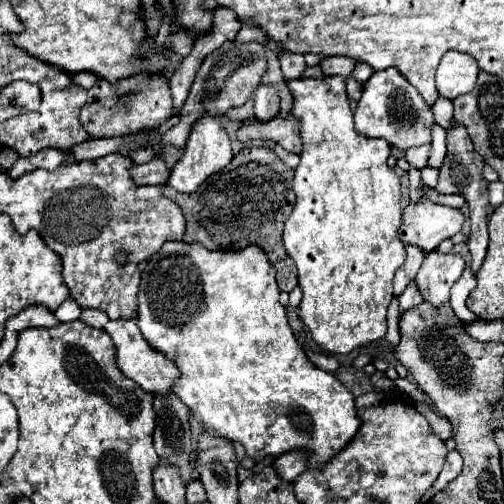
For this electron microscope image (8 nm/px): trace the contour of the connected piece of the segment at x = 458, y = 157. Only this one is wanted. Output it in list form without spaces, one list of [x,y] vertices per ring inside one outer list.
[[[452,119],[452,125],[446,129],[446,147],[448,147],[448,155],[446,155],[442,167],[438,169],[438,185],[434,189],[440,195],[458,193],[468,201],[470,235],[468,235],[466,245],[470,251],[470,269],[472,269],[472,273],[476,273],[484,261],[484,253],[488,247],[488,197],[486,197],[488,181],[484,181],[484,177],[482,177],[484,161],[478,153],[474,153],[474,147],[466,133],[466,127],[458,125],[456,119]]]

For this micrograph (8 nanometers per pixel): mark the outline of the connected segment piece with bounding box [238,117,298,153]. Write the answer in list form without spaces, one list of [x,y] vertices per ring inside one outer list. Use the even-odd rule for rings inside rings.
[[[294,117],[290,119],[272,119],[270,123],[260,123],[260,121],[252,121],[246,123],[240,131],[238,131],[240,141],[248,141],[248,139],[270,139],[280,143],[284,149],[296,153],[296,137],[298,137],[298,127]]]

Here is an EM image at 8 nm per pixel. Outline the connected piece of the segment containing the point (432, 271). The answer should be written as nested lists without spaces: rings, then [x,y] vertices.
[[[436,251],[428,253],[416,275],[416,285],[424,295],[424,301],[432,303],[434,307],[448,303],[450,289],[462,275],[464,263],[466,261],[462,259],[462,255],[454,253],[442,255]]]

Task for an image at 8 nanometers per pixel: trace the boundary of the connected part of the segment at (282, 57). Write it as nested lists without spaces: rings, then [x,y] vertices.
[[[282,49],[278,53],[278,61],[282,65],[282,73],[286,79],[298,79],[306,67],[304,63],[304,57],[298,55],[298,53],[290,53],[288,49]]]

